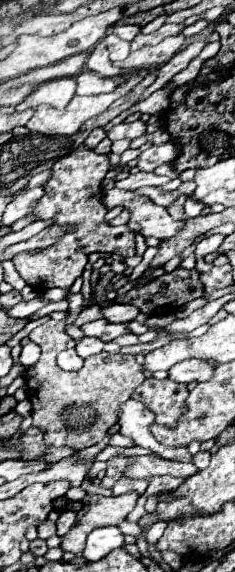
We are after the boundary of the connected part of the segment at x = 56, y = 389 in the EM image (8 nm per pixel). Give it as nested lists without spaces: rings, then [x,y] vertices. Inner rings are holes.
[[[48,320],[48,322],[40,324],[38,328],[34,328],[34,330],[30,332],[30,340],[40,346],[42,356],[40,356],[38,364],[34,364],[34,366],[26,372],[26,392],[28,392],[28,398],[30,398],[30,402],[32,402],[34,426],[46,430],[44,442],[46,442],[48,446],[70,446],[70,448],[74,448],[74,450],[84,450],[84,448],[94,446],[94,444],[98,444],[98,442],[104,440],[108,428],[116,424],[118,406],[124,404],[124,402],[132,396],[132,392],[146,380],[146,376],[142,374],[142,370],[140,370],[140,366],[138,366],[138,362],[136,362],[134,356],[108,354],[108,352],[102,352],[102,354],[96,354],[96,356],[88,358],[88,360],[84,362],[84,368],[78,370],[78,372],[64,372],[64,370],[56,364],[56,356],[58,356],[58,352],[62,352],[62,350],[74,346],[74,340],[66,334],[64,324],[66,324],[64,320],[60,320],[60,322]]]

